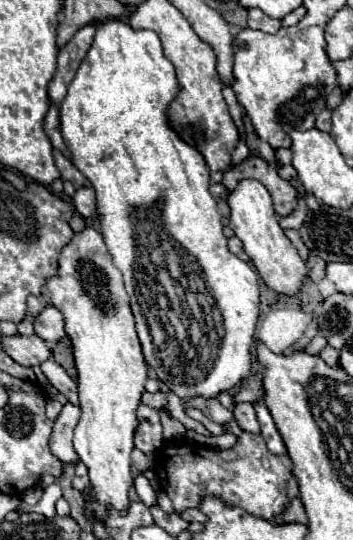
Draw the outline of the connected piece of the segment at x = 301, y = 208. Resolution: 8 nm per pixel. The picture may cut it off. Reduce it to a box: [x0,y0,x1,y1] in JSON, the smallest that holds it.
[279,186,308,230]

